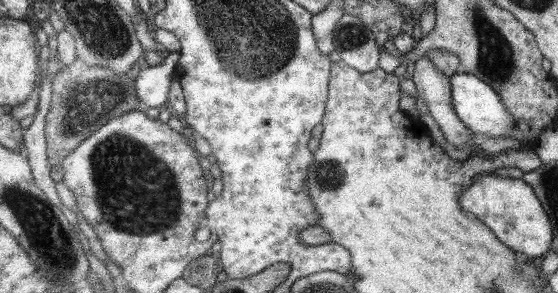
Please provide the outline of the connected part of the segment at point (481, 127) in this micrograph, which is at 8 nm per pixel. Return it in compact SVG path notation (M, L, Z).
M456 72L449 76L449 83L451 83L451 104L455 115L479 139L505 138L507 132L515 126L511 115L505 111L505 105L501 102L499 94L482 79L475 78L475 75Z

